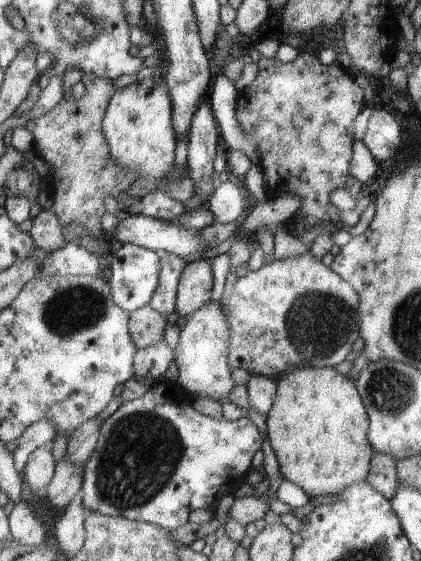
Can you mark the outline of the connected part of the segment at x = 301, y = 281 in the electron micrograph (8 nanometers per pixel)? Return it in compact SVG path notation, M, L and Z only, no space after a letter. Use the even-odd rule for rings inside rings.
M309 249L299 257L276 260L243 277L238 277L231 271L220 303L231 325L229 364L232 370L242 368L252 375L279 380L282 375L289 374L302 365L335 368L348 359L352 345L360 336L360 302L354 286L340 277L331 266L316 259Z

